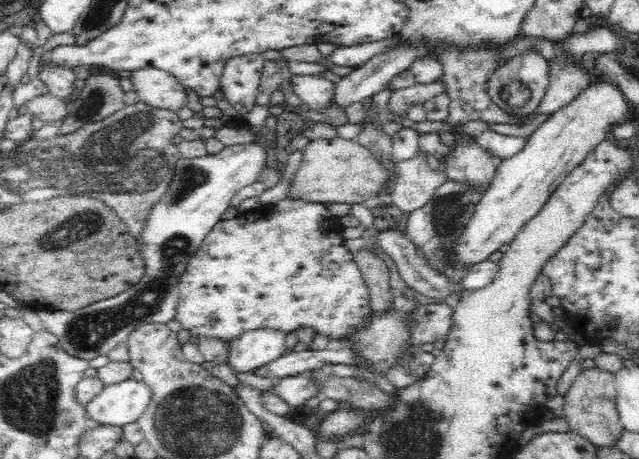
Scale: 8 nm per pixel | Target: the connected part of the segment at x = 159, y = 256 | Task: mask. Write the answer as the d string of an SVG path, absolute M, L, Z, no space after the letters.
M256 142L226 146L220 152L207 153L204 157L181 157L176 162L168 191L150 210L137 240L138 251L145 261L145 272L138 283L116 297L91 303L78 311L38 312L44 327L57 337L64 351L90 362L98 355L107 355L138 327L174 320L178 277L185 272L188 259L200 247L208 231L221 220L230 199L242 187L259 181L259 175L266 167L266 157L266 147Z

